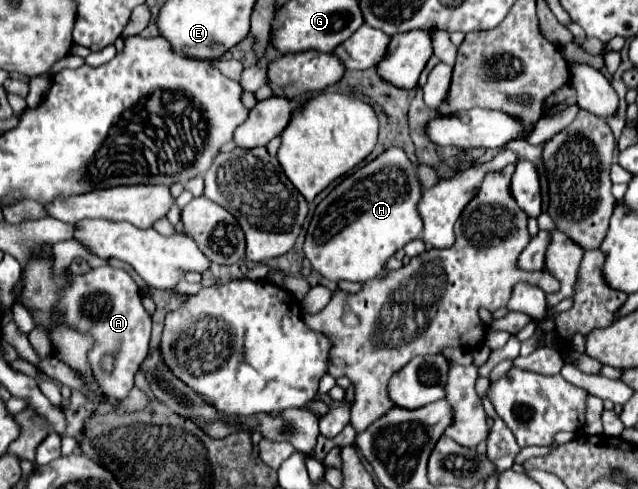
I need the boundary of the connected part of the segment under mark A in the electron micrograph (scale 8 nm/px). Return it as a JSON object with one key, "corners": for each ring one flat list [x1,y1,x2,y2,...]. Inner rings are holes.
{"corners":[[110,265,92,269,86,275,72,275,72,283,62,293,60,313,68,325,94,337,96,345,88,353,94,369,94,377,100,387,116,399,124,399,134,387,134,373,148,353,150,341,150,315,142,307,140,287,124,269,114,269],[104,355,114,355,114,369,104,371,100,361]]}

